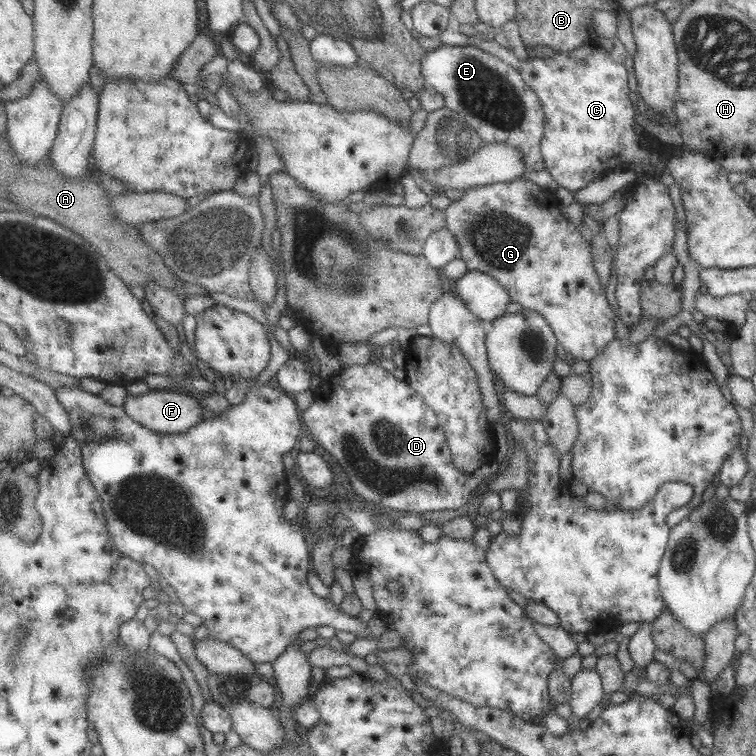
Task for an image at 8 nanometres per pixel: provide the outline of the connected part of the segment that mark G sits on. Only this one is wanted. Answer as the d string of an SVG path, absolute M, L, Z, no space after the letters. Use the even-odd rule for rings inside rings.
M528 179L470 187L461 199L446 209L447 227L458 237L462 246L461 256L468 270L482 270L498 278L513 294L514 302L546 316L565 352L570 352L574 359L591 361L615 339L616 315L606 298L605 287L597 275L596 266L592 266L590 244L582 238L580 232L574 232L570 222L564 218L558 220L560 212L554 206L556 202L559 199L552 194L552 190L542 188Z

